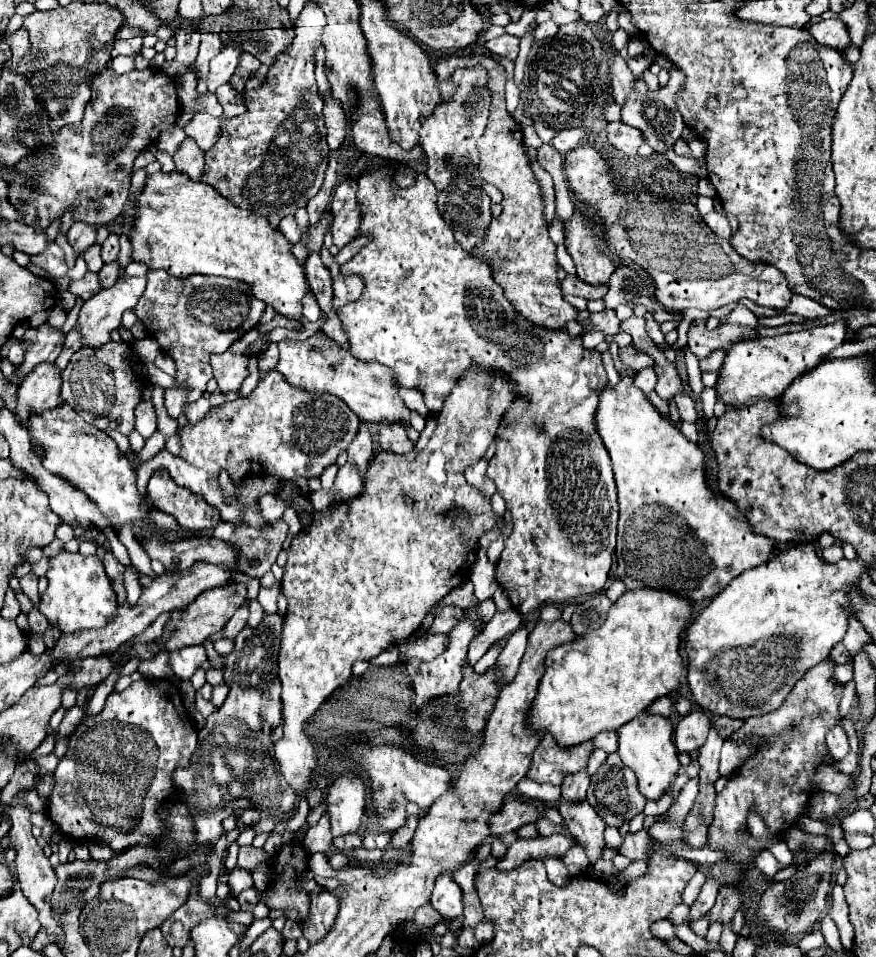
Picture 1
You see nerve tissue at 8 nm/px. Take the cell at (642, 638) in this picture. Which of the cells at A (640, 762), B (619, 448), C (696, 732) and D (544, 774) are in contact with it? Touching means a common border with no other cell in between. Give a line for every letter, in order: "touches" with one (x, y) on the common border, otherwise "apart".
A: touches (630, 720)
B: touches (663, 590)
C: apart
D: touches (563, 747)

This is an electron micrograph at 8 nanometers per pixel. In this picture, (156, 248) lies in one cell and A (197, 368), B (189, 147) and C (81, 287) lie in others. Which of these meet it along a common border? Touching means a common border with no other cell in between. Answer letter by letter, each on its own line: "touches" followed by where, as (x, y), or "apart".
A: touches (214, 275)
B: touches (187, 175)
C: apart

